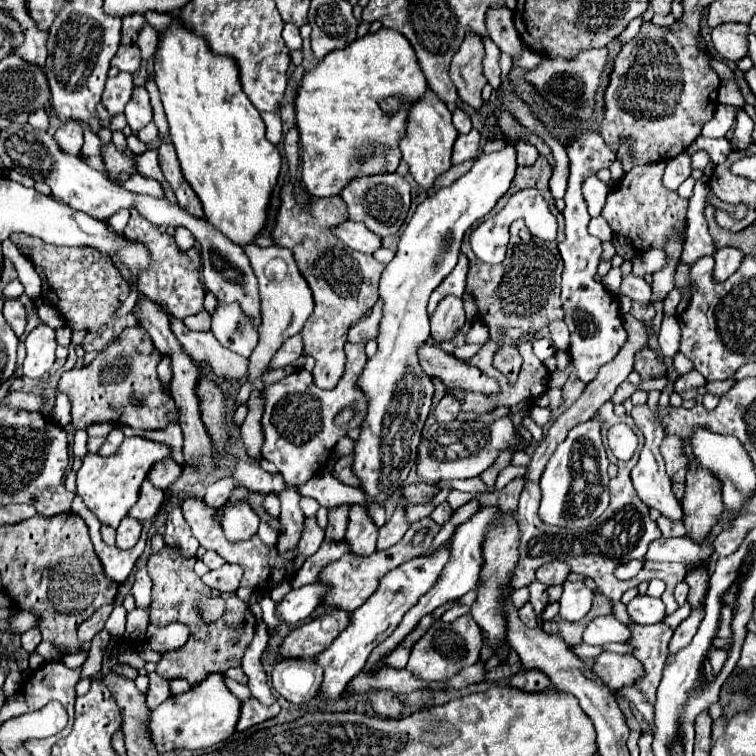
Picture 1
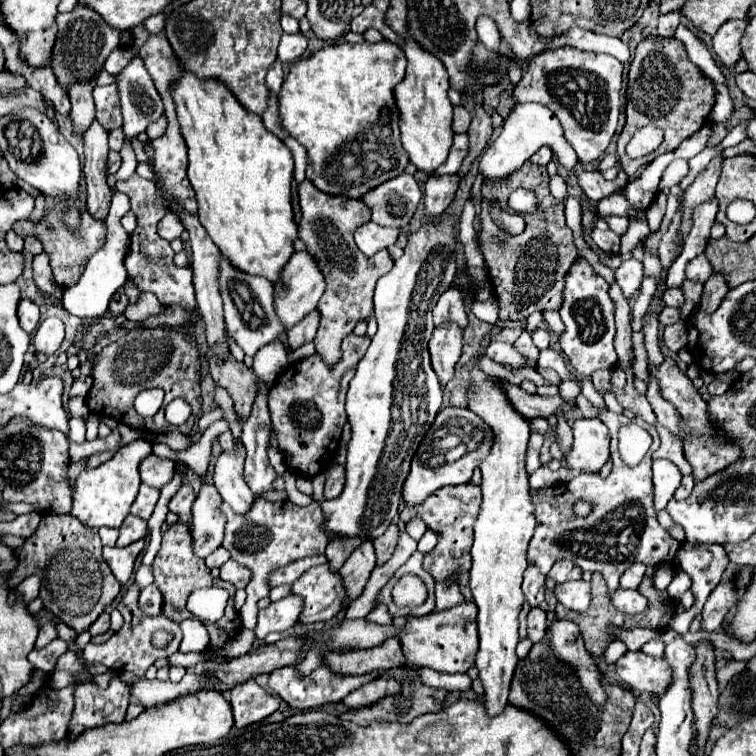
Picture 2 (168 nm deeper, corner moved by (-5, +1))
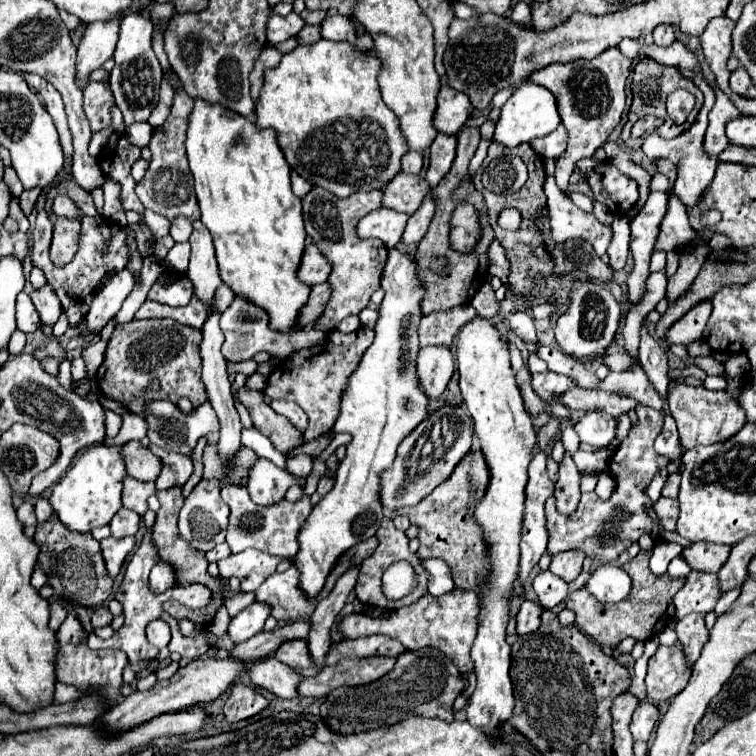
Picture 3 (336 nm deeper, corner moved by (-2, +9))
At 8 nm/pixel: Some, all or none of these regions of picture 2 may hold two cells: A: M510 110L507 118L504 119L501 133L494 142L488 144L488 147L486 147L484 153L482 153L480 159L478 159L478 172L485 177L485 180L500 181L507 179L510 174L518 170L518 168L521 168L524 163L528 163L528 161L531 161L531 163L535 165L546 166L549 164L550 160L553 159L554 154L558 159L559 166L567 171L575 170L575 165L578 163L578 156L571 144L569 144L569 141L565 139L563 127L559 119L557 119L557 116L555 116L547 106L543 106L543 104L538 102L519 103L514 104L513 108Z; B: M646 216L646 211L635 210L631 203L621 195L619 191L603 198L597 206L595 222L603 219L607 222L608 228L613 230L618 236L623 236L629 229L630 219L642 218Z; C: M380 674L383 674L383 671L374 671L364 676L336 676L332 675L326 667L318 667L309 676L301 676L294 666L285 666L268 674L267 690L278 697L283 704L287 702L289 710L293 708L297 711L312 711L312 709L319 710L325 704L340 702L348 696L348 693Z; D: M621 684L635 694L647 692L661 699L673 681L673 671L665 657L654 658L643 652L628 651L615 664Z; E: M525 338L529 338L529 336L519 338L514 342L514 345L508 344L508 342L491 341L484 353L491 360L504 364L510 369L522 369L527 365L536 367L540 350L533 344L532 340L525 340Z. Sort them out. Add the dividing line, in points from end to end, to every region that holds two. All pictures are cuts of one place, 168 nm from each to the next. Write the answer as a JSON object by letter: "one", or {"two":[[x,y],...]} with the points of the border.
{"A":{"two":[[554,153],[547,146],[542,146],[530,160]]},"B":{"two":[[597,213],[625,215],[629,219]]},"C":"one","D":"one","E":{"two":[[514,345],[528,360],[536,362]]}}

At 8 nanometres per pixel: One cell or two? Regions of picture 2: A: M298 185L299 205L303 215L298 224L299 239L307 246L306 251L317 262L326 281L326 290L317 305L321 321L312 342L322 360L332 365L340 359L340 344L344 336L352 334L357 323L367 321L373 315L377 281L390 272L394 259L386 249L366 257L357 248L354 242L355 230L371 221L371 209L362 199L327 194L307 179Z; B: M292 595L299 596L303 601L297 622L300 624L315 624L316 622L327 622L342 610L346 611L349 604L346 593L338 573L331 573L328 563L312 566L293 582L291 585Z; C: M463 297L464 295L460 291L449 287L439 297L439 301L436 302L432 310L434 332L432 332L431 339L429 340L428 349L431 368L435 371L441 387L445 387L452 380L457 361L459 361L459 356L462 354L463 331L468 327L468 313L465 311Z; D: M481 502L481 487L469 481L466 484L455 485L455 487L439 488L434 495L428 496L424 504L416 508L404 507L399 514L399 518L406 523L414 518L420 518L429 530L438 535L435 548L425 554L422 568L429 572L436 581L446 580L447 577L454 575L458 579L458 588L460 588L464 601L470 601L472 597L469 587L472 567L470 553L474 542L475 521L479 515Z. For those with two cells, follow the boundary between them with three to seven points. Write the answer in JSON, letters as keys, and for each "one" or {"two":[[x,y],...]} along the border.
{"A":"one","B":"one","C":{"two":[[434,329],[446,322],[453,322],[462,331]]},"D":"one"}

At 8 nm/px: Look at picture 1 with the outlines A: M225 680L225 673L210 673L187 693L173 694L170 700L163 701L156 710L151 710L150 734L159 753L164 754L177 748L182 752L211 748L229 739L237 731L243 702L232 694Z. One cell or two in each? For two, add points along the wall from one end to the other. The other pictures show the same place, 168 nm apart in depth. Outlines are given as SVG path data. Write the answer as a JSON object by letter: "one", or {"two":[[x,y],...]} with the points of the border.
{"A":"one"}

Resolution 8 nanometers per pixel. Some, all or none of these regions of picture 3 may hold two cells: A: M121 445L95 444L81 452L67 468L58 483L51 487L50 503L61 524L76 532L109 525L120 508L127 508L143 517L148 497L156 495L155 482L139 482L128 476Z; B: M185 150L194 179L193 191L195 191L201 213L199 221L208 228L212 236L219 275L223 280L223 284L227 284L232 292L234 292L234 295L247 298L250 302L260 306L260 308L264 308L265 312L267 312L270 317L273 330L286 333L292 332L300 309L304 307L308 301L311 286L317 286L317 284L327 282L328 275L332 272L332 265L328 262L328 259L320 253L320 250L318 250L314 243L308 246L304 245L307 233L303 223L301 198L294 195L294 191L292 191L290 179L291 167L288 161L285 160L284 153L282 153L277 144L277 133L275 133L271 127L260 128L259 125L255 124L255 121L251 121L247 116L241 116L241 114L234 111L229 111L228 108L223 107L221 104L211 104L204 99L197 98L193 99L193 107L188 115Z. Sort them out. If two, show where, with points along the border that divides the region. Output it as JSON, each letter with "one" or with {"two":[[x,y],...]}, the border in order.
{"A":{"two":[[128,476],[123,480],[120,492],[121,504],[123,506]]},"B":{"two":[[305,246],[295,274],[310,287]]}}

